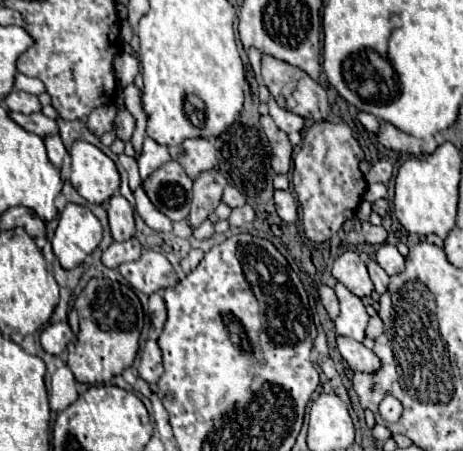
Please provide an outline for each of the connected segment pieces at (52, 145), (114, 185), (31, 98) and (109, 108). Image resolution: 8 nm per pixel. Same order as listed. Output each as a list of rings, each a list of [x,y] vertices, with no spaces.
[[[51,135],[51,137],[45,137],[43,141],[45,141],[47,153],[49,153],[49,161],[51,161],[57,169],[61,169],[63,157],[67,155],[67,149],[65,149],[65,145],[61,143],[61,137],[59,137],[59,135]]]
[[[75,141],[69,155],[69,181],[89,203],[105,203],[119,189],[117,167],[101,149],[87,141]]]
[[[13,89],[5,99],[5,105],[9,107],[9,111],[21,111],[21,113],[35,113],[41,111],[41,103],[35,95],[25,93],[25,91],[17,91]]]
[[[103,105],[91,111],[89,119],[87,119],[87,127],[93,135],[101,137],[103,133],[109,133],[113,129],[113,117],[117,113],[115,105]]]

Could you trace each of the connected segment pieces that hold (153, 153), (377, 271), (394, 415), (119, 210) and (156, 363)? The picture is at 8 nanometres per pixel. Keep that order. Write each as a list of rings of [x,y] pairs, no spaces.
[[[147,135],[145,141],[143,141],[143,151],[141,151],[139,159],[137,159],[141,179],[145,179],[147,175],[151,175],[157,167],[161,167],[167,161],[171,161],[171,155],[169,155],[167,147],[165,145],[159,145],[155,139],[151,139]]]
[[[365,257],[365,265],[367,265],[367,271],[369,271],[369,275],[371,275],[371,281],[373,281],[377,293],[383,293],[383,291],[387,289],[389,275],[387,275],[373,259],[369,259],[369,257]]]
[[[390,394],[385,396],[382,404],[383,406],[379,406],[379,412],[383,419],[390,423],[396,422],[401,416],[403,406],[395,406],[398,404],[398,401],[396,399],[395,403],[395,398]]]
[[[115,193],[107,201],[107,215],[109,215],[111,235],[115,241],[127,241],[133,237],[133,233],[135,233],[133,207],[121,193]]]
[[[147,341],[141,353],[141,365],[139,365],[139,377],[147,383],[157,383],[163,373],[161,365],[161,349],[157,341]]]

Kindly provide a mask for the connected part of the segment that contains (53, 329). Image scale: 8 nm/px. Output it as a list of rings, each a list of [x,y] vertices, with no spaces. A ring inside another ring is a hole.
[[[55,323],[55,325],[47,325],[41,331],[41,345],[47,353],[51,355],[59,355],[61,351],[65,351],[67,343],[71,341],[73,333],[71,327],[67,323]]]

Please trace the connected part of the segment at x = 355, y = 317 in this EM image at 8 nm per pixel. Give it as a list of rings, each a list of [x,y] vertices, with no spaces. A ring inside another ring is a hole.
[[[341,283],[335,285],[335,293],[337,293],[339,303],[341,303],[341,313],[335,319],[335,333],[339,337],[351,337],[355,341],[363,341],[365,327],[369,321],[369,315],[365,311],[363,301]]]

